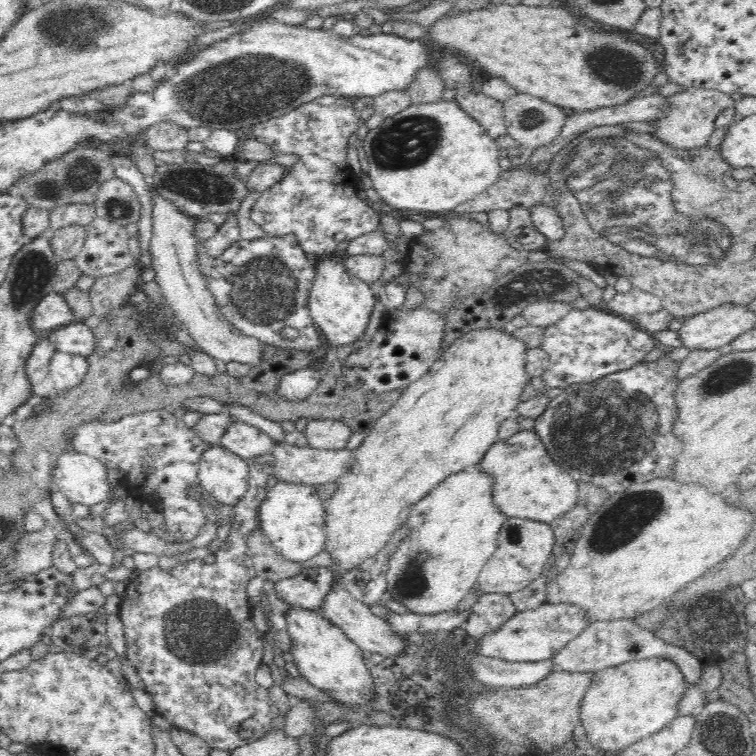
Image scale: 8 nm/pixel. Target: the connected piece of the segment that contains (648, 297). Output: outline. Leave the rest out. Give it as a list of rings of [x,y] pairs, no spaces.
[[[632,288],[628,292],[616,293],[604,308],[613,315],[630,319],[637,314],[658,312],[663,309],[663,304],[658,296]]]

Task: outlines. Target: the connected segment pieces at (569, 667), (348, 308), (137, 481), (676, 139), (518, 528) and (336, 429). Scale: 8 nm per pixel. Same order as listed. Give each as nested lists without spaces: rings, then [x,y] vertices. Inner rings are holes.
[[[632,619],[613,621],[592,621],[588,628],[584,628],[574,640],[570,640],[558,656],[554,656],[552,663],[559,671],[592,672],[607,667],[619,666],[632,660],[643,660],[652,657],[666,657],[677,664],[685,680],[692,685],[701,682],[703,665],[691,652],[674,646],[656,638],[655,634],[642,629]]]
[[[344,255],[317,259],[315,279],[309,292],[309,311],[319,331],[324,334],[330,347],[341,347],[364,335],[375,307],[376,298],[369,283],[350,275],[344,267]]]
[[[165,409],[134,413],[117,421],[99,421],[98,419],[78,425],[73,428],[71,446],[76,452],[88,454],[98,459],[108,468],[116,468],[123,473],[120,484],[125,486],[127,494],[150,500],[158,511],[164,514],[167,536],[177,542],[190,542],[196,538],[200,529],[208,523],[202,511],[200,501],[194,500],[186,494],[188,488],[199,484],[198,468],[202,452],[212,445],[194,433],[182,418],[178,418]]]
[[[693,87],[684,89],[685,90],[683,92],[674,94],[673,96],[669,96],[667,98],[669,108],[666,109],[665,104],[665,110],[667,110],[667,114],[660,121],[651,121],[651,123],[656,125],[656,131],[654,135],[656,135],[658,139],[664,141],[664,143],[668,143],[670,147],[678,149],[703,147],[707,144],[708,138],[710,138],[715,130],[718,114],[720,114],[722,110],[735,107],[735,101],[732,100],[730,95],[726,95],[722,92],[712,89],[698,89]]]
[[[507,518],[498,538],[497,550],[480,572],[478,584],[481,593],[502,593],[509,596],[530,586],[532,581],[543,575],[545,564],[552,556],[557,542],[558,539],[547,523]]]
[[[328,418],[307,421],[304,428],[308,446],[326,450],[346,449],[352,432],[353,430],[342,421]]]

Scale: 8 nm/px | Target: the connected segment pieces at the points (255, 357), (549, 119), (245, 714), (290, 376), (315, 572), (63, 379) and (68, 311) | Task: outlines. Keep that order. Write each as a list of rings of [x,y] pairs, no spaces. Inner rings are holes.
[[[150,186],[150,195],[152,195],[152,216],[153,229],[152,238],[150,238],[150,255],[153,259],[153,272],[158,288],[163,292],[163,296],[167,300],[167,304],[171,307],[177,319],[179,319],[188,329],[190,337],[194,339],[199,348],[208,355],[225,363],[230,361],[238,361],[238,363],[252,365],[255,367],[262,359],[262,343],[258,339],[242,334],[235,328],[226,316],[222,315],[222,311],[218,308],[216,297],[208,290],[206,277],[202,275],[200,265],[198,265],[198,252],[203,249],[202,242],[196,239],[194,228],[196,228],[196,219],[182,212],[176,203],[168,198],[163,198],[152,186]]]
[[[517,93],[503,103],[507,134],[518,145],[534,151],[550,144],[567,120],[562,107],[527,93]]]
[[[274,455],[254,456],[254,458],[250,458],[247,462],[249,466],[248,490],[246,494],[238,500],[238,504],[234,504],[233,506],[235,517],[232,521],[230,534],[227,540],[223,542],[222,546],[216,551],[216,561],[214,564],[206,564],[203,560],[190,560],[190,562],[182,562],[180,566],[176,566],[176,568],[172,568],[172,570],[162,570],[160,566],[157,566],[146,571],[141,571],[138,576],[134,577],[127,584],[127,588],[121,598],[119,611],[126,641],[126,656],[130,660],[129,663],[131,663],[138,672],[140,679],[142,679],[145,685],[145,691],[152,696],[156,712],[164,717],[172,727],[199,736],[202,740],[206,741],[212,749],[216,748],[218,750],[234,750],[240,745],[248,744],[249,742],[258,740],[260,737],[266,736],[272,728],[272,720],[278,716],[278,708],[274,702],[271,701],[268,689],[260,687],[255,680],[256,672],[263,662],[262,654],[264,654],[266,639],[264,638],[265,633],[258,631],[256,624],[252,621],[253,608],[248,597],[248,583],[257,577],[248,542],[255,530],[260,528],[258,508],[260,508],[260,504],[262,504],[264,498],[266,498],[266,484],[268,484],[268,480],[270,480],[272,470],[274,470]],[[246,730],[252,730],[252,736],[250,736],[250,738],[242,738],[242,734],[244,734]]]
[[[309,366],[285,374],[280,378],[276,394],[292,401],[308,398],[320,386],[320,378],[322,378],[322,373]]]
[[[312,566],[297,576],[273,582],[270,588],[276,591],[278,598],[284,599],[292,607],[316,610],[324,605],[336,578],[333,568]]]
[[[56,351],[49,364],[49,377],[54,381],[58,393],[78,386],[88,370],[87,357]]]
[[[55,291],[48,293],[31,314],[34,332],[40,336],[73,322],[73,312],[63,295]]]

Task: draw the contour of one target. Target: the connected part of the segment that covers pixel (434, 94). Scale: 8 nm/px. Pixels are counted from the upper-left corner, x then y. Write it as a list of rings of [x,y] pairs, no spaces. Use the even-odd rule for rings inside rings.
[[[426,66],[418,72],[414,84],[410,84],[405,92],[411,97],[413,105],[441,101],[444,90],[445,85],[440,74],[434,72],[433,66]]]

